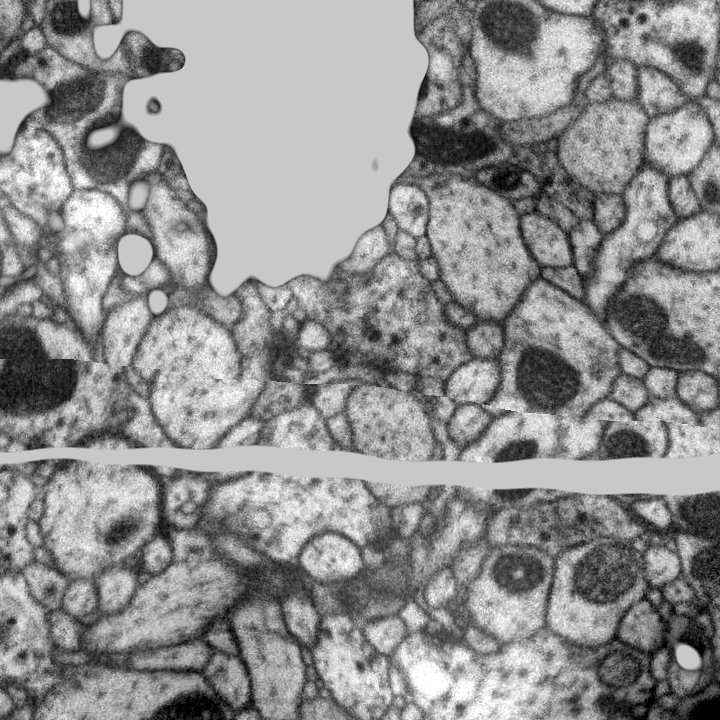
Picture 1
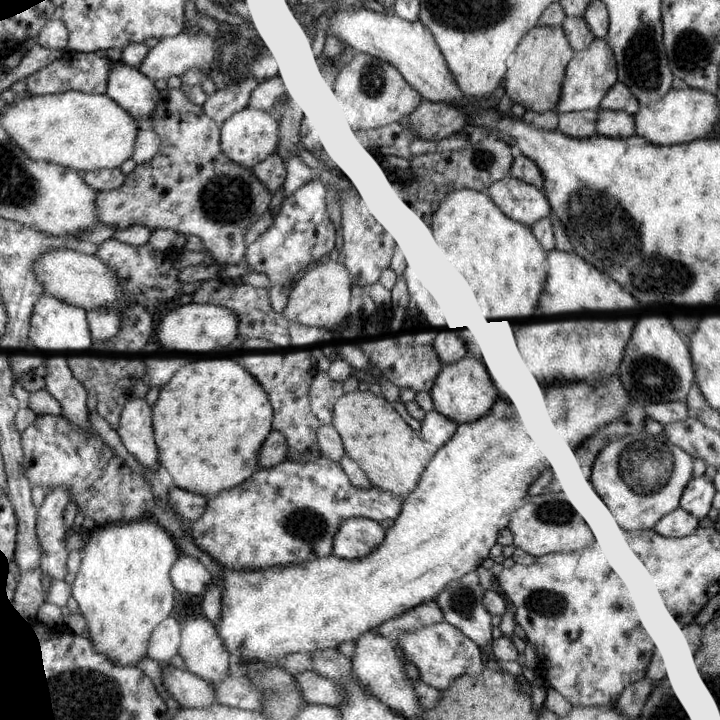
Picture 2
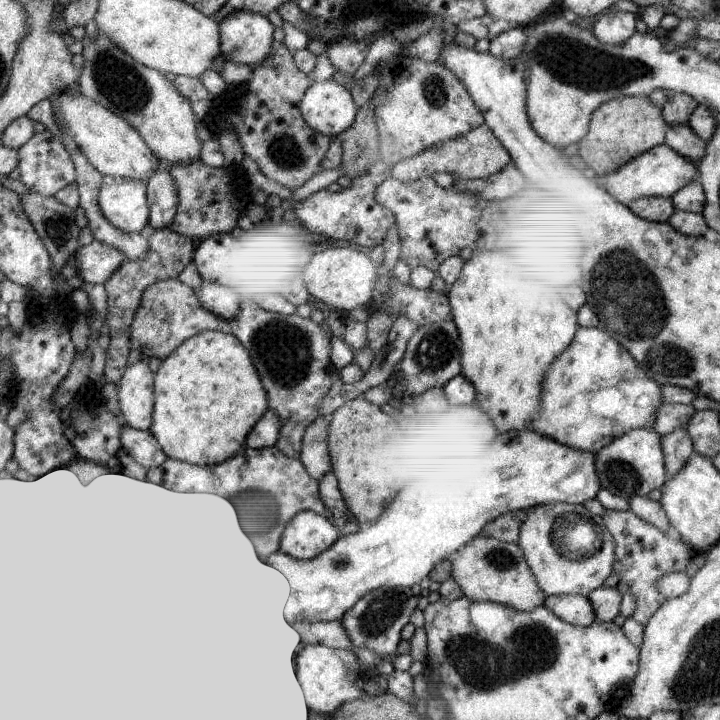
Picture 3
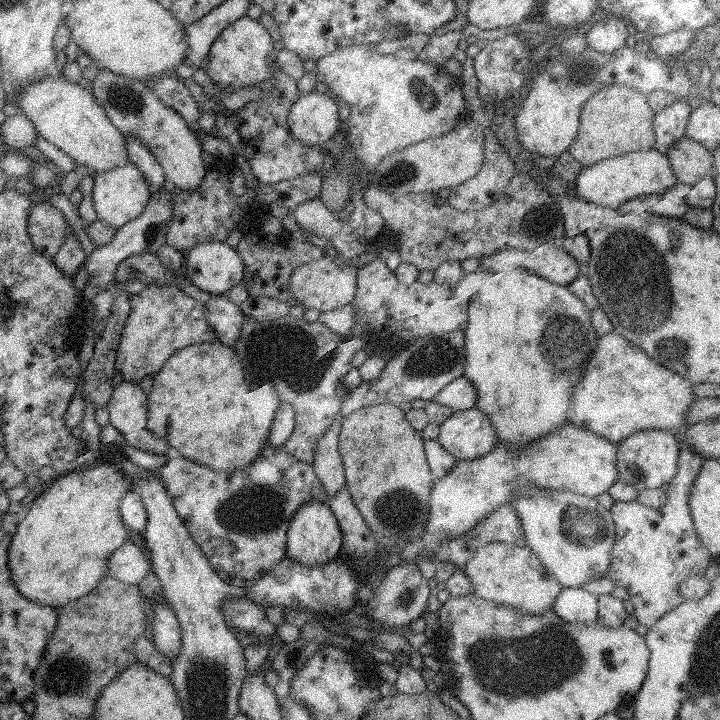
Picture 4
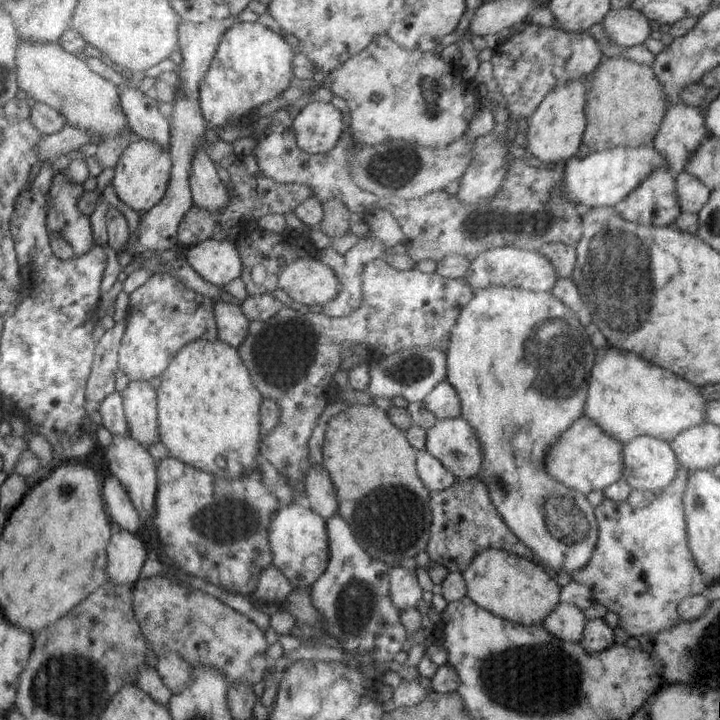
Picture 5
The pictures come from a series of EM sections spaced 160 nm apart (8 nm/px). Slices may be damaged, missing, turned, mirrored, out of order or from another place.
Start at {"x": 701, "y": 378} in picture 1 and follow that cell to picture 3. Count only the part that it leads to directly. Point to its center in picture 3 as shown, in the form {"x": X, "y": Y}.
{"x": 705, "y": 430}

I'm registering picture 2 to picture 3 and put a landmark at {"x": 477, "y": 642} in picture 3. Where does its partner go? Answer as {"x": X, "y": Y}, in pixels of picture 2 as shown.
{"x": 557, "y": 591}

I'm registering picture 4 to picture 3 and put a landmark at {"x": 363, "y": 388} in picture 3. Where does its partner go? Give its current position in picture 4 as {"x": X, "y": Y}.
{"x": 374, "y": 384}

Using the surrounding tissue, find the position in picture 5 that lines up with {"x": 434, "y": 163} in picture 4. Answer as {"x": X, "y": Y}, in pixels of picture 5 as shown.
{"x": 443, "y": 161}

